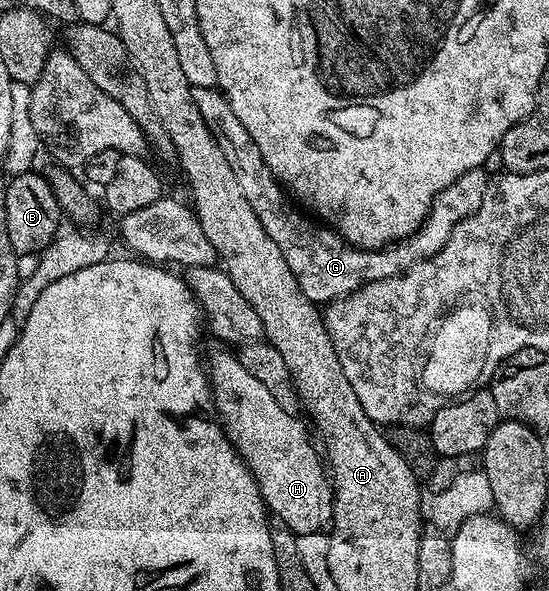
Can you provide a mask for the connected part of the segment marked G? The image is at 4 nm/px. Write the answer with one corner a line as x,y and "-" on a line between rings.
217,87
194,89
194,101
196,110
200,110
204,122
208,122
208,130
212,130
218,145
232,162
240,190
244,190
244,198
248,198
252,210
256,210
260,226
264,226
264,230
268,230
268,238
280,246
280,254
284,256
284,262
288,262
288,270
292,270
296,276
300,290
304,290
306,297
319,306
325,306
331,300
339,300
342,296
350,296
371,280
385,280
388,276
399,275
400,270
434,256
448,242
452,230
456,230
460,221
471,216
480,202
484,202
487,169
473,168
468,170
468,174
460,174
452,186
448,186
434,199
425,222
411,236
385,248
355,248
325,223
314,218
305,220
301,216
303,213
288,199
272,170
268,170
264,158
260,158
260,150
256,150
256,142
252,142
248,130
240,126
236,114
232,114
232,106
228,106
225,96

